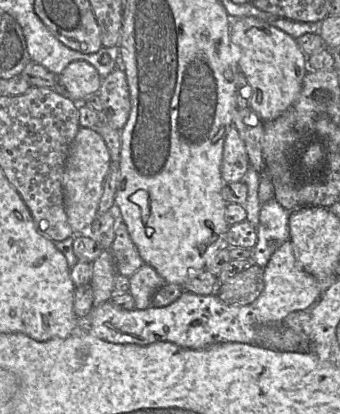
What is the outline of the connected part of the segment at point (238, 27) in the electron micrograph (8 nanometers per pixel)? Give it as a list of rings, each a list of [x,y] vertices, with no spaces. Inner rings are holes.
[[[253,16],[232,18],[230,40],[237,51],[239,71],[242,72],[251,87],[250,108],[264,122],[273,120],[284,113],[298,98],[306,74],[305,54],[299,48],[295,38],[269,23]]]

